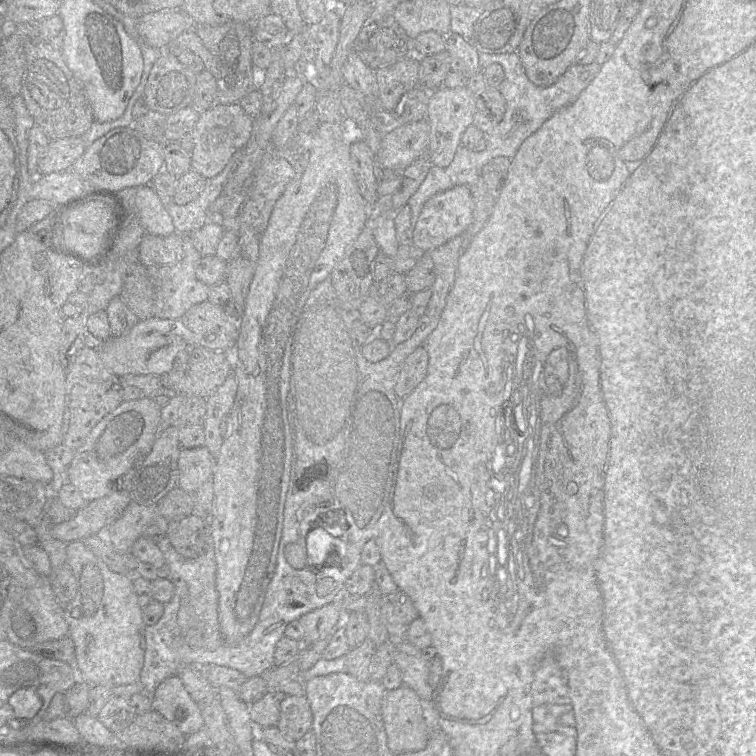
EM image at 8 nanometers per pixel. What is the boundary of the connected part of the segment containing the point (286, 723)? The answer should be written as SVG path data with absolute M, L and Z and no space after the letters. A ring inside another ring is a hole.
M287 695L281 703L277 724L281 733L292 741L298 741L312 729L312 724L313 714L306 696Z

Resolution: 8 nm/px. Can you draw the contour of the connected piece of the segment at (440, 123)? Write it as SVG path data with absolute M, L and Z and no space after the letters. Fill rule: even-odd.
M442 87L431 93L426 118L430 124L427 154L433 166L445 168L451 164L461 145L461 137L472 125L477 111L477 96L468 87L453 89Z

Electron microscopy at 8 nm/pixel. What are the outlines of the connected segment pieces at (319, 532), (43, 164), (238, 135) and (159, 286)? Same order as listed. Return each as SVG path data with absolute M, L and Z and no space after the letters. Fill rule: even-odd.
M313 528L306 537L307 553L313 561L314 566L334 562L339 565L342 556L347 553L347 545L340 538L329 534L323 528Z
M82 136L51 140L38 162L38 175L71 168L72 164L85 152L87 146Z
M239 103L212 105L202 112L192 134L196 146L192 151L191 169L209 179L218 175L232 156L246 146L253 131L254 119Z
M174 232L169 235L146 233L138 246L138 260L145 266L155 290L154 316L163 319L182 319L195 304L208 301L209 286L201 282L195 274L195 268L202 258L194 247L190 234Z

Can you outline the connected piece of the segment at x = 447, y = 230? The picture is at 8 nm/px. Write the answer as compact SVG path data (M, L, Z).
M464 185L432 196L424 205L413 232L413 244L428 253L463 234L473 220L473 199L470 188Z

